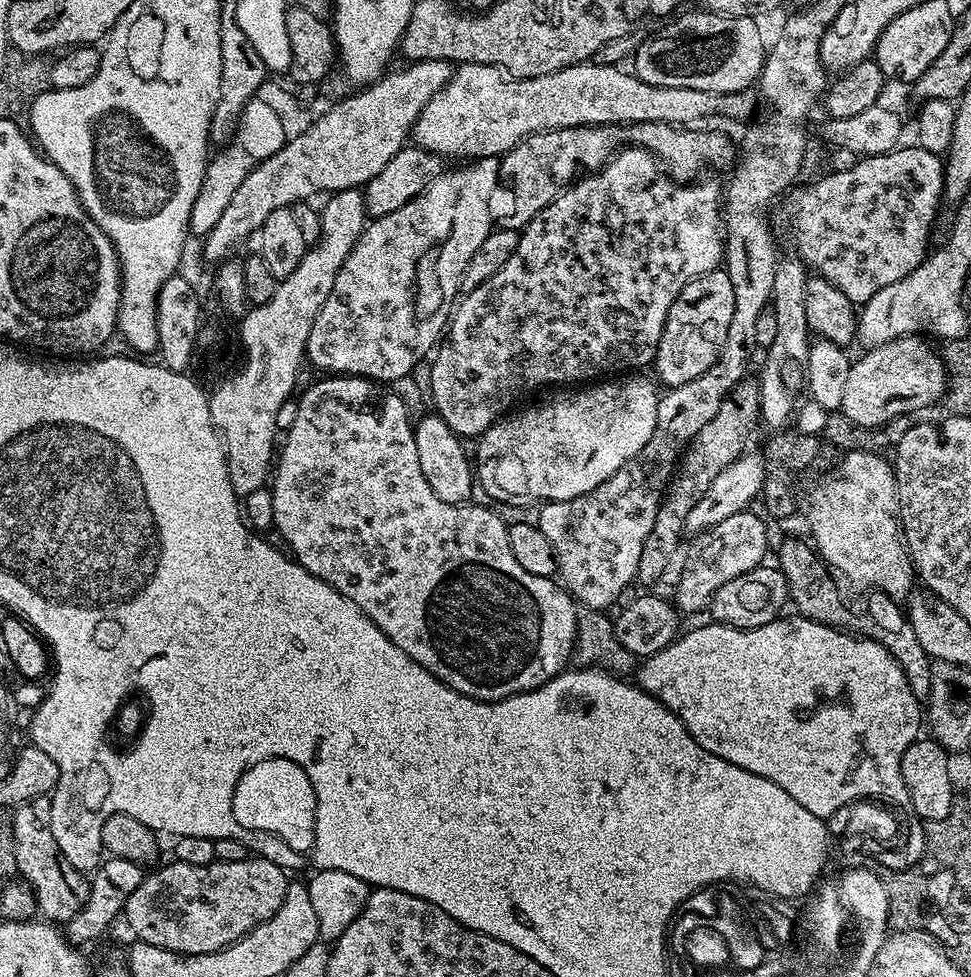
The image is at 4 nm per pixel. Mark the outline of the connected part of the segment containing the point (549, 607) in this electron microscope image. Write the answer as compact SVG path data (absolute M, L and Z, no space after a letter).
M338 374L329 375L327 378L320 378L317 384L312 384L304 393L299 393L296 400L296 413L294 414L294 422L282 436L282 443L278 448L278 459L274 464L274 479L270 484L272 501L274 502L274 518L272 519L275 531L280 531L282 539L288 543L287 551L295 558L300 565L310 574L314 574L314 578L322 578L322 582L326 582L330 586L334 586L334 590L338 590L338 594L342 594L346 598L350 598L350 602L354 602L354 606L358 606L362 610L362 614L366 614L366 618L370 618L370 622L374 622L374 626L378 626L378 630L382 630L382 634L386 634L386 638L390 638L390 642L394 642L394 646L398 646L398 650L402 650L402 654L406 654L410 658L414 658L414 662L418 662L418 666L422 666L426 670L430 670L430 674L434 674L434 678L441 680L446 686L450 686L454 690L458 690L458 694L466 694L475 700L505 700L519 692L529 692L538 686L542 686L546 682L550 682L550 678L554 678L558 673L565 671L569 667L570 661L573 659L573 648L576 642L576 617L578 613L577 605L574 603L567 591L562 590L561 585L555 579L539 576L538 574L530 574L526 570L522 570L522 566L518 566L518 561L514 558L514 554L510 551L510 538L508 537L508 525L502 520L496 510L491 507L484 507L480 504L451 504L450 502L442 502L442 498L438 498L438 494L434 494L434 490L430 490L430 482L426 482L426 474L422 474L422 466L418 466L418 446L416 445L416 434L414 431L413 421L408 421L408 408L405 405L405 397L397 394L392 402L392 414L390 410L386 414L376 414L376 420L372 416L352 416L352 412L342 414L340 410L344 408L334 408L334 404L330 402L330 398L334 398L334 390L338 392L340 384L338 384Z

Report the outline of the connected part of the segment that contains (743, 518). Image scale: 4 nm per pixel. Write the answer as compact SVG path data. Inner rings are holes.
M745 510L718 522L718 526L709 528L695 537L688 548L688 557L684 560L684 569L680 572L680 581L676 584L674 604L681 613L705 611L706 602L711 601L718 586L726 586L730 578L746 574L751 568L761 567L764 551L768 548L768 532L764 524L752 513Z

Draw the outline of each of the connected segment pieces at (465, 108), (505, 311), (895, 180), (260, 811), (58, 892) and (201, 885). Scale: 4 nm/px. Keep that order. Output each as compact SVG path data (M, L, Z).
M585 62L558 70L554 74L542 74L538 78L518 80L514 76L495 68L481 64L461 64L453 71L450 82L418 114L418 122L412 128L411 139L415 147L425 148L441 158L448 156L468 156L469 161L479 160L481 156L497 158L511 150L527 136L539 132L549 132L559 128L586 128L589 126L623 126L626 124L671 124L673 126L692 126L703 116L712 116L721 112L724 116L733 116L744 120L756 108L758 96L755 91L747 92L707 92L690 90L690 86L650 86L642 82L631 71L620 66L596 66Z
M625 146L597 172L581 175L579 179L569 184L557 200L550 202L548 208L539 212L530 223L525 224L518 238L518 246L514 246L514 254L506 258L498 274L482 282L482 286L459 297L446 325L446 331L431 357L432 373L428 376L428 384L432 387L432 400L436 403L435 411L444 419L446 426L450 426L450 430L454 430L454 434L458 437L479 438L509 409L519 405L521 403L519 400L527 392L536 392L547 384L580 386L585 382L607 377L609 374L628 374L633 370L644 370L647 364L649 367L656 359L656 347L666 326L666 314L670 314L670 306L674 306L674 298L678 298L680 291L694 278L707 272L717 271L724 259L726 233L722 227L722 188L721 185L719 188L714 181L707 180L677 182L660 167L651 152L647 152L644 148Z
M919 146L904 147L897 147L895 152L887 152L885 156L865 156L857 159L856 165L850 170L829 171L828 176L822 177L817 184L812 184L809 188L797 187L795 190L789 191L783 201L783 204L785 203L784 216L788 219L789 226L792 227L792 236L796 239L797 250L800 251L797 252L799 259L803 260L815 275L826 278L834 286L838 286L838 290L842 290L842 294L846 294L846 298L850 298L850 302L857 306L863 306L870 298L874 298L874 294L878 294L878 290L882 290L882 286L890 286L890 282L898 282L902 278L906 278L906 274L915 270L929 255L928 239L932 236L932 223L936 220L936 211L939 210L940 204L942 205L944 165L941 157L935 152Z
M264 759L244 772L235 786L231 803L240 826L255 832L274 833L295 852L311 851L316 837L317 798L310 778L296 762L289 759Z
M39 796L24 804L15 805L10 823L16 870L23 881L32 887L37 913L45 921L64 926L86 906L90 880L85 873L70 866L70 861L62 854L62 850L58 850L58 842L54 842L54 830L50 830L51 805L48 796Z
M253 855L251 858L243 860L242 862L222 862L221 860L216 860L206 866L186 866L186 862L169 862L169 864L162 864L163 863L155 870L152 870L157 870L157 872L149 871L147 875L143 877L138 888L130 894L122 911L122 920L128 923L129 930L133 932L131 935L135 937L135 939L141 940L142 942L150 942L150 946L162 946L166 950L177 952L183 956L210 954L214 950L222 950L226 946L233 944L236 940L243 938L250 930L254 930L262 922L266 922L270 919L278 910L278 906L282 906L282 902L286 898L286 890L290 883L290 877L288 877L289 873L285 871L285 869L257 855Z

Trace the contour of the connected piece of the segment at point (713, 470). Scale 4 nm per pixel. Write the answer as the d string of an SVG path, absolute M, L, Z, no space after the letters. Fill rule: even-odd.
M746 376L732 388L730 394L719 406L718 414L695 435L686 452L681 457L677 471L659 506L654 527L642 545L642 555L638 557L636 580L644 584L656 584L668 572L676 551L680 548L681 534L685 533L685 520L694 505L706 494L718 474L747 451L747 444L760 427L761 394L759 381Z

